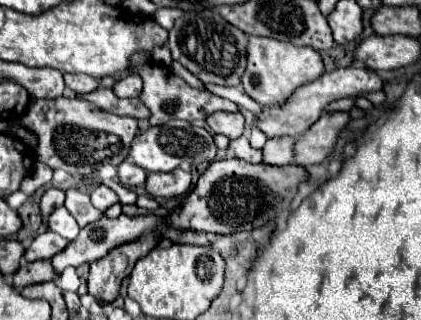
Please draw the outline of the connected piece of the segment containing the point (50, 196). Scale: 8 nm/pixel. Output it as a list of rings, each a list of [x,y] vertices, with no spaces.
[[[48,189],[40,201],[40,215],[42,215],[42,223],[48,225],[48,215],[52,213],[52,209],[64,205],[64,191],[60,189]]]

